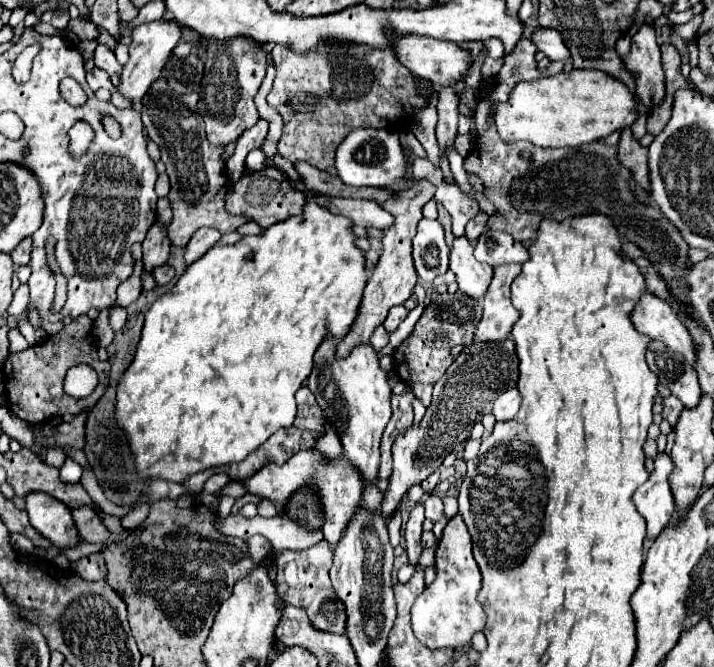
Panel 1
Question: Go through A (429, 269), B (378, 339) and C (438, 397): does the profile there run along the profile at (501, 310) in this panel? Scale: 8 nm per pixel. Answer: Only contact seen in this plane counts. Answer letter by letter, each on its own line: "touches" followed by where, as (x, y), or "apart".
A: apart
B: apart
C: touches (492, 341)

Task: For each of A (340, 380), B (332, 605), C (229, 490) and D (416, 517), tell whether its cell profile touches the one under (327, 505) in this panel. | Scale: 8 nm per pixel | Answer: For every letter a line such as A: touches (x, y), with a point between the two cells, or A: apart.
A: touches (359, 473)
B: touches (327, 542)
C: touches (245, 486)
D: apart

